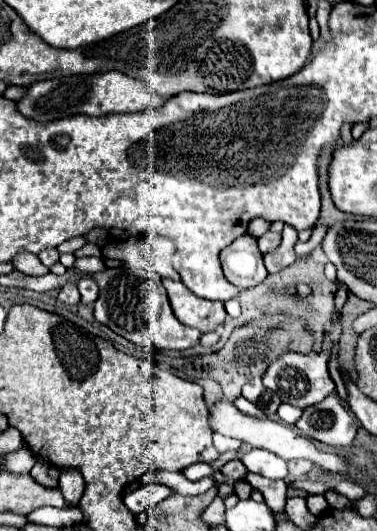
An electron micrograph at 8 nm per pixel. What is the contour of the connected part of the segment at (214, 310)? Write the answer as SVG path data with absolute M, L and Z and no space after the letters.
M164 278L162 284L168 292L176 318L184 326L192 326L200 332L212 332L214 328L218 328L224 322L226 310L224 310L222 302L212 302L212 300L200 298L200 296L192 294L182 282Z

